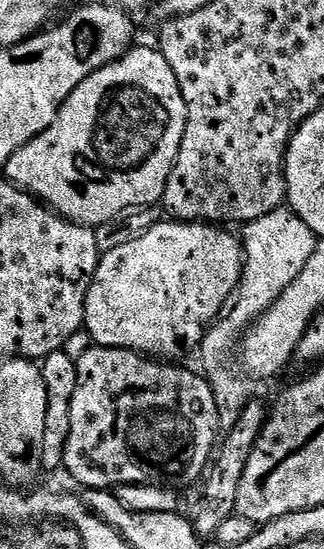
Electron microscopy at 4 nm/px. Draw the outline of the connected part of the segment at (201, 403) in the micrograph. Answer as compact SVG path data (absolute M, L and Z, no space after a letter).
M94 346L90 350L86 350L86 354L82 354L82 358L76 361L78 386L74 386L74 402L70 402L70 438L66 442L64 451L63 471L68 471L78 483L84 484L85 489L106 488L112 490L122 484L163 485L167 481L164 480L167 476L188 475L190 479L199 481L205 475L206 469L213 459L214 449L217 447L218 437L221 435L218 402L214 390L199 371L191 372L188 368L175 368L172 364L175 363L161 362L159 359L149 358L125 348Z

